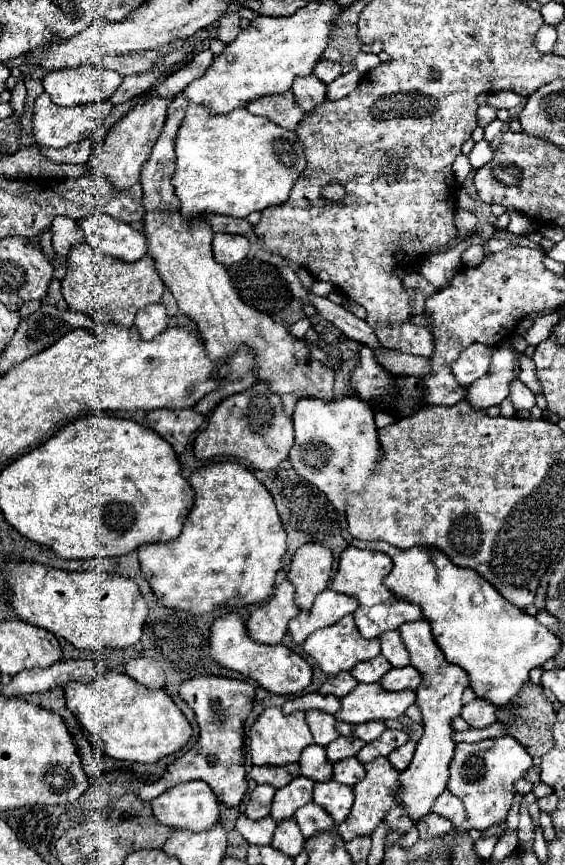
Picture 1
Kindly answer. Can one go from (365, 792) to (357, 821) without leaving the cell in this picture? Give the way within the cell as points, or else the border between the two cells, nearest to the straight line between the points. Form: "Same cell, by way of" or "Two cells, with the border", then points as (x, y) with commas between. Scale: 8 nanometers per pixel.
Same cell, by way of (358, 813)

